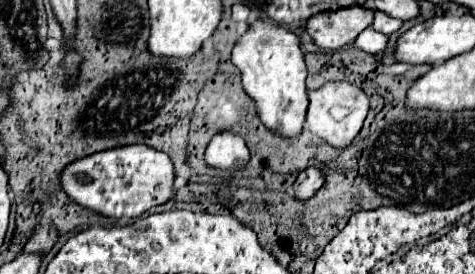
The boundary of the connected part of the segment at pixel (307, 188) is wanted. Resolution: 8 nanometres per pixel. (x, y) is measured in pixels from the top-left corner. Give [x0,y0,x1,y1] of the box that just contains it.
[293,168,325,200]

